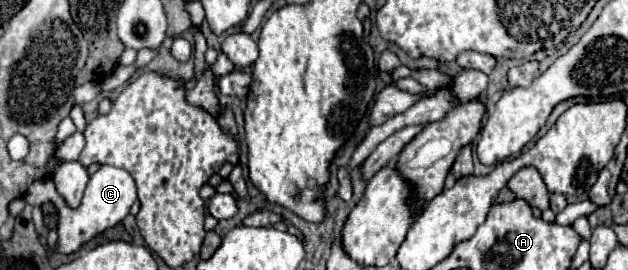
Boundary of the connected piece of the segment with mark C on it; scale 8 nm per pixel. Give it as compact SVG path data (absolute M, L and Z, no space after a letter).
M100 166L92 176L90 182L86 186L82 204L78 206L78 210L70 210L64 202L60 202L60 210L58 210L58 252L62 254L70 254L76 252L84 242L88 242L90 238L94 238L96 234L104 232L106 228L116 226L118 222L122 222L128 212L130 206L136 202L136 182L134 178L116 166Z

